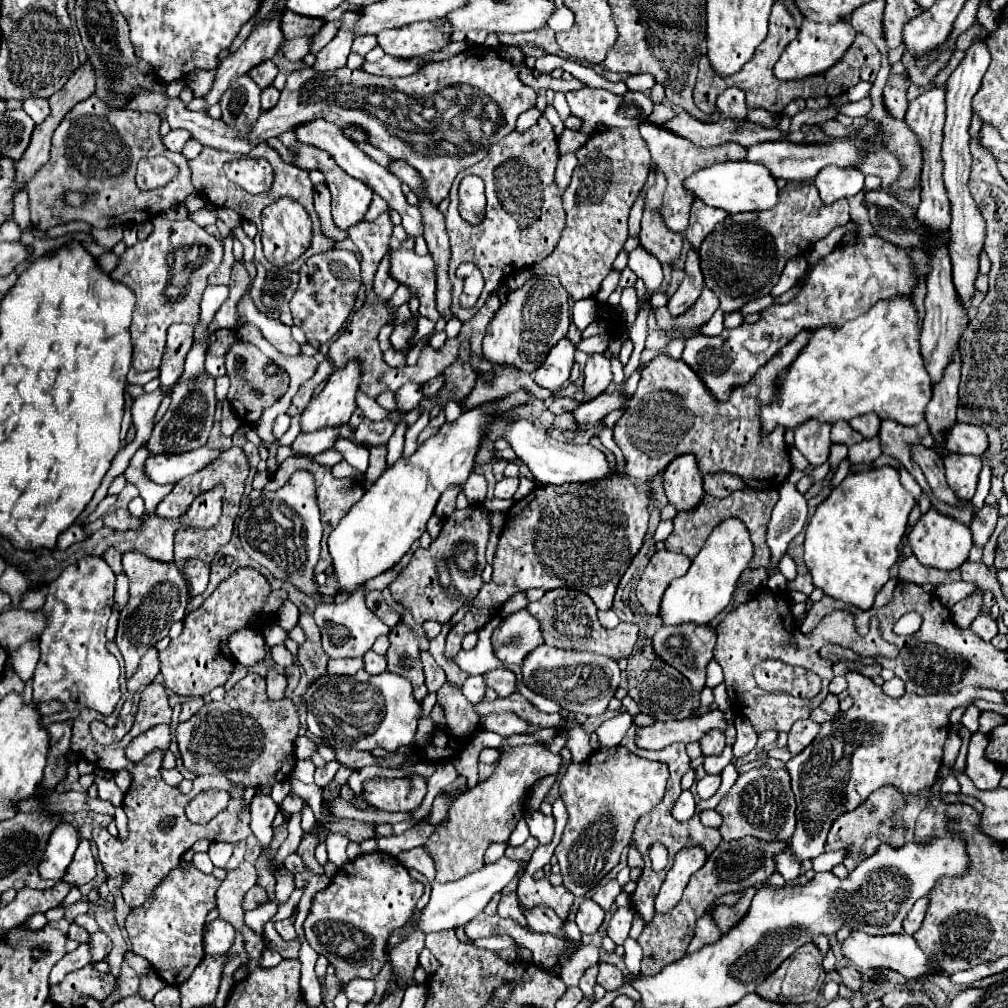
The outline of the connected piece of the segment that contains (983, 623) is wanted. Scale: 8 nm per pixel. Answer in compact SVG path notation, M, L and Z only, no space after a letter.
M979 613L979 615L973 619L973 623L971 623L969 629L975 631L983 641L991 641L993 635L997 633L997 621L995 621L989 613Z

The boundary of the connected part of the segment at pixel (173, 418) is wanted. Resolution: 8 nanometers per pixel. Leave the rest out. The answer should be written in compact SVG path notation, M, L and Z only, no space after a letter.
M203 373L199 379L175 385L171 391L171 405L163 419L155 425L151 439L145 443L149 455L163 455L163 453L185 453L197 447L203 447L209 439L211 427L215 423L215 379Z

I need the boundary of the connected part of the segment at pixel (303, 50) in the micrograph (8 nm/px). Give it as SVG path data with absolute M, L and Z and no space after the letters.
M293 39L293 41L285 41L283 43L283 53L287 59L297 61L303 59L309 53L309 39Z

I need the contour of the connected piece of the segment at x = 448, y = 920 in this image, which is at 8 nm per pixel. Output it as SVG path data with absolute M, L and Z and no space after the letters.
M501 857L497 863L485 865L479 871L459 879L459 881L451 881L451 883L437 883L433 881L433 891L431 891L431 899L427 903L427 907L423 907L423 911L419 911L419 919L415 919L415 923L405 923L403 927L395 929L391 933L391 939L387 941L387 953L391 951L391 947L395 947L395 943L401 943L407 939L407 935L411 935L411 931L423 931L427 933L435 933L435 931L445 931L445 929L455 929L455 927L463 927L465 923L469 923L473 917L477 917L485 905L489 903L489 899L499 893L509 881L513 881L515 877L519 877L521 871L525 871L529 861L513 861L507 857Z

